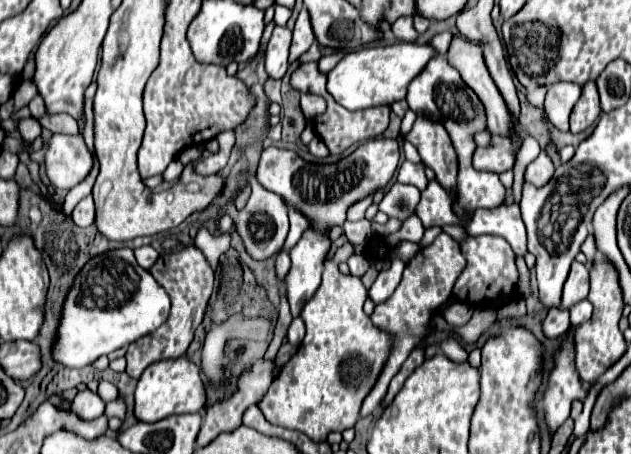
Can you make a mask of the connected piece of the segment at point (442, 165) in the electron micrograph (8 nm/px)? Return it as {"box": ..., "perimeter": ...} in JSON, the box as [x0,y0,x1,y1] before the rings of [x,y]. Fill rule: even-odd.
{"box":[404,117,458,193],"perimeter":[[[418,117],[412,131],[404,139],[418,149],[424,165],[434,171],[436,181],[452,193],[456,189],[458,159],[444,125],[426,117]]]}

